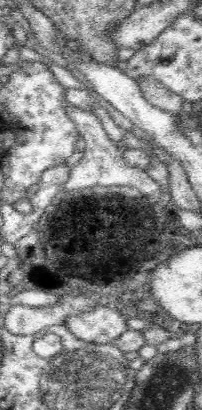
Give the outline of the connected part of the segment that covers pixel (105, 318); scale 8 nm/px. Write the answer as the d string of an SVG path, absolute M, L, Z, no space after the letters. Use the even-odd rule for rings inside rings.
M95 306L83 314L73 314L66 322L69 330L83 342L107 344L129 330L120 309Z

